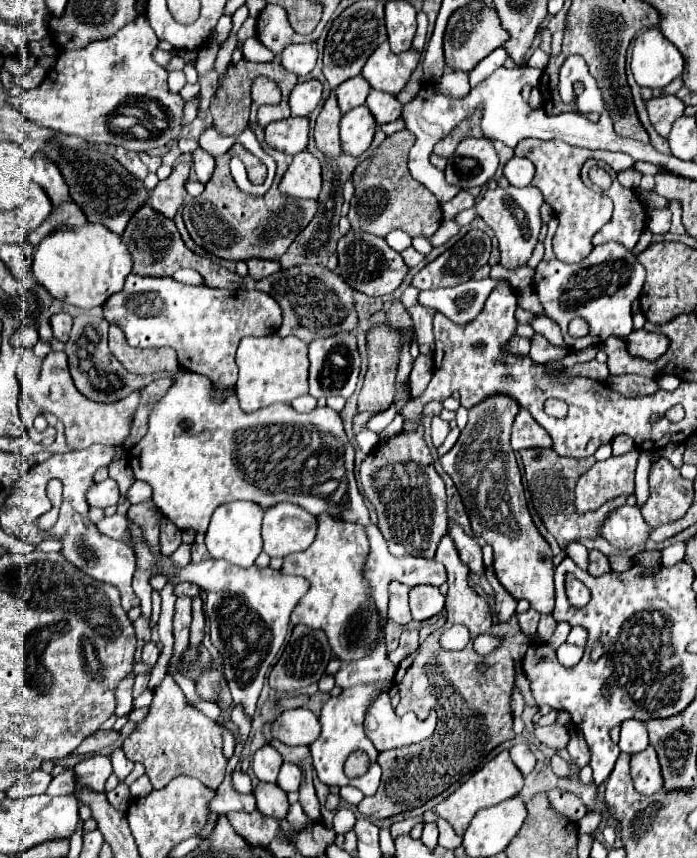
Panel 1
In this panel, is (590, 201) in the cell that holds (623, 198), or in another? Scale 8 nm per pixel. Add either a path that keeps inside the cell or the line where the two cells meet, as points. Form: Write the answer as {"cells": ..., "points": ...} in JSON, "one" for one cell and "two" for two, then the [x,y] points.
{"cells":"two","points":[[594,246],[592,240],[595,233],[600,231],[613,216],[613,201],[604,192]]}

